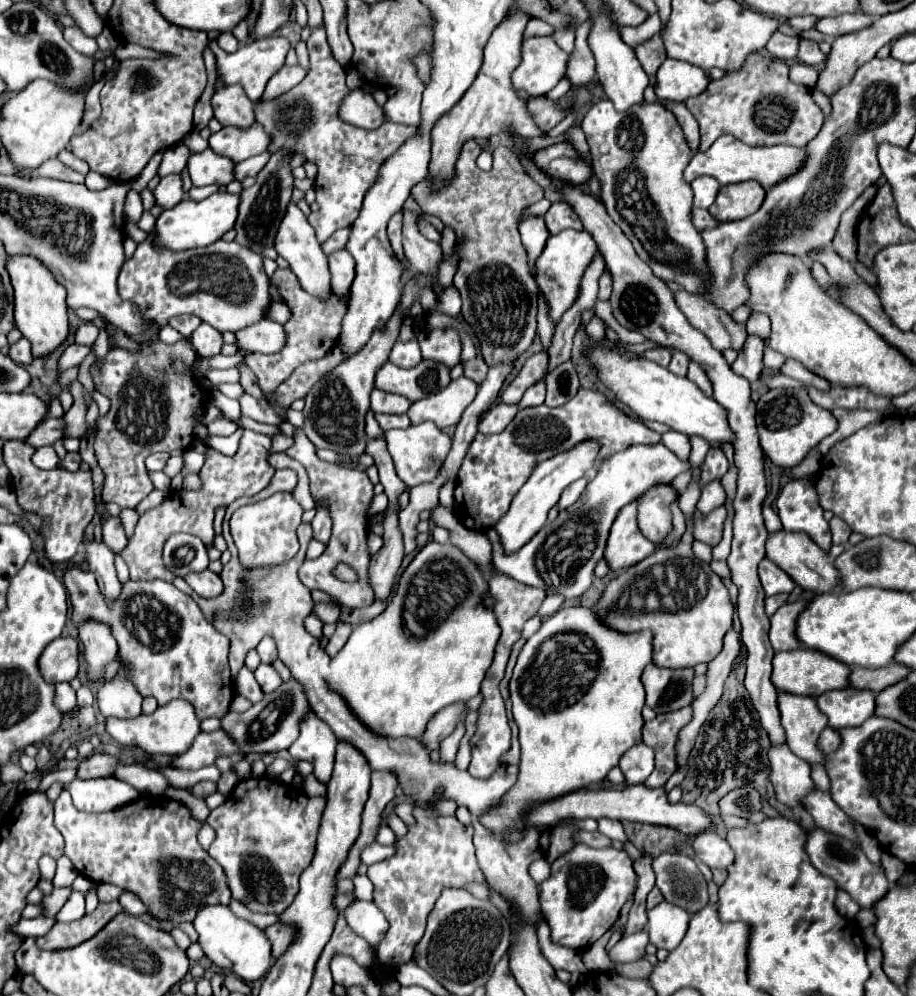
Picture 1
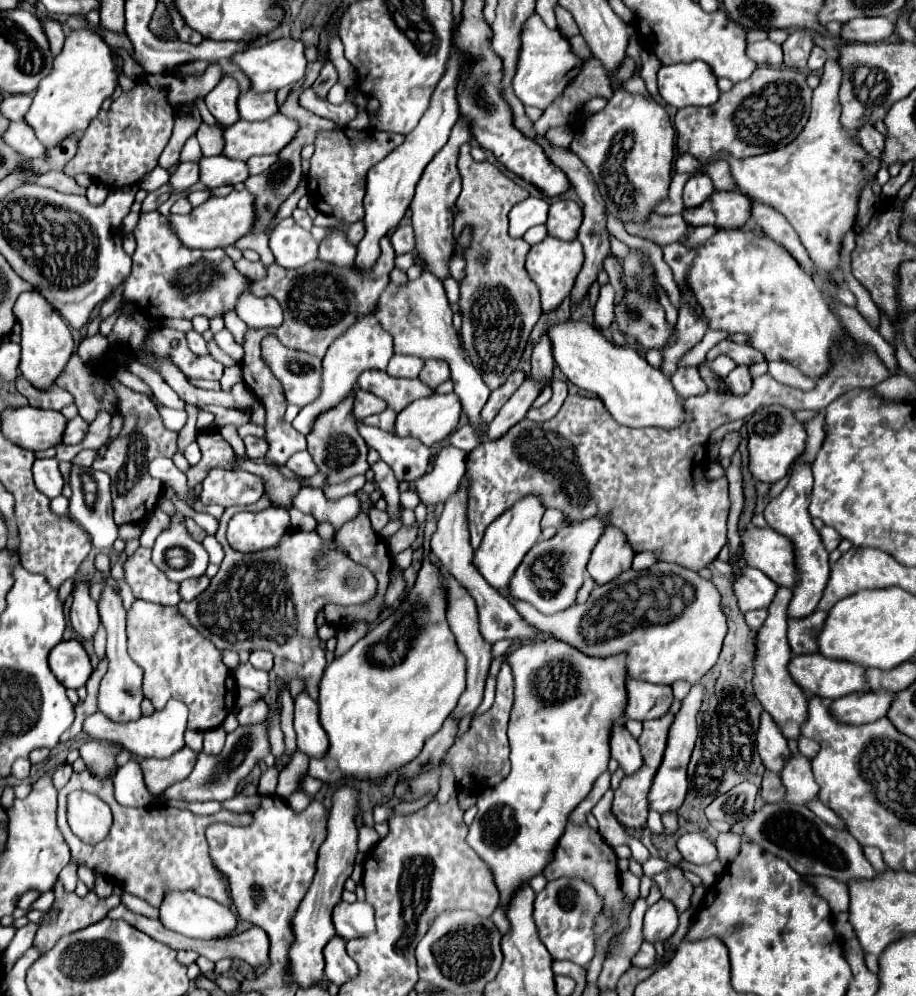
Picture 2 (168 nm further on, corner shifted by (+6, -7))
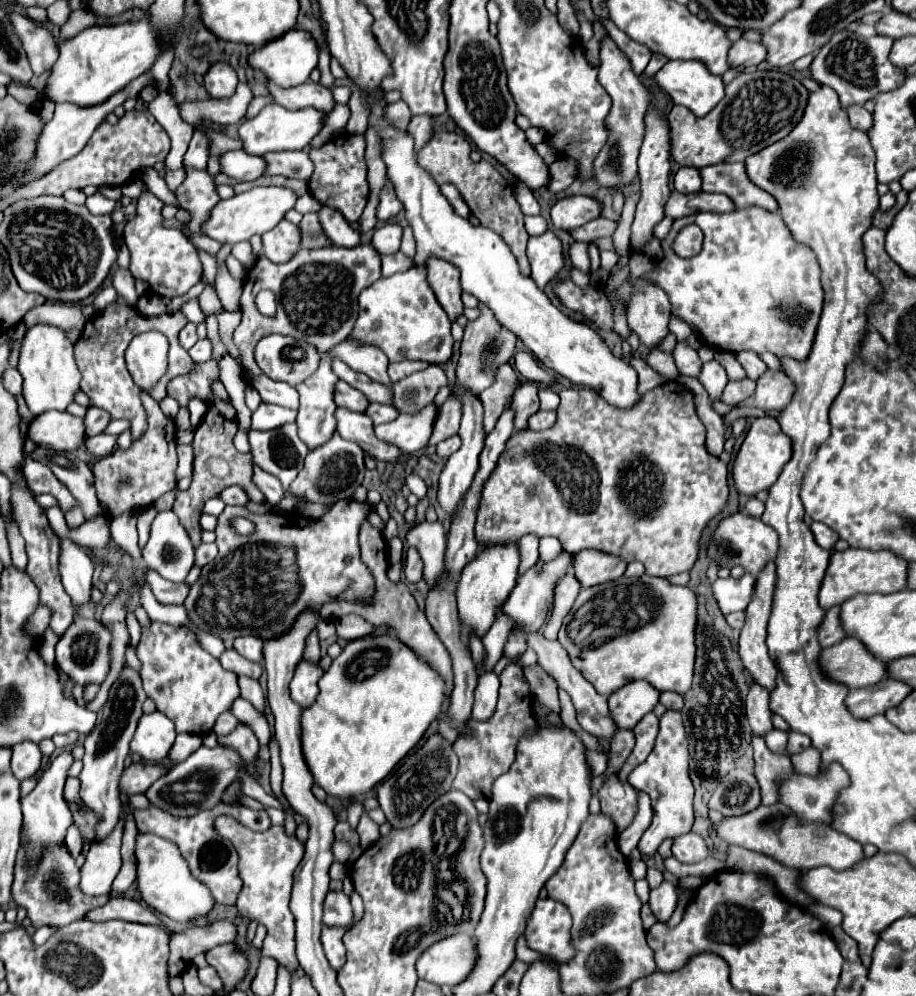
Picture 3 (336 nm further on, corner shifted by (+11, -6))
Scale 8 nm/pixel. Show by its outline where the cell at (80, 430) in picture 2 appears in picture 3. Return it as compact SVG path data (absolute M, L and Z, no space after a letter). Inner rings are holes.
M89 408L87 416L85 416L85 426L87 426L87 436L95 436L95 434L101 434L107 424L111 422L111 414L107 410L101 410L101 408Z

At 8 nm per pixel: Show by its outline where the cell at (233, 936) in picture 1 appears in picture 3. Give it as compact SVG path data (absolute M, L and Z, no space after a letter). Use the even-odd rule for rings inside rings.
M137 834L135 840L135 858L137 858L137 888L141 898L155 908L157 912L169 916L177 922L187 922L199 916L205 916L213 908L213 898L207 886L203 886L187 868L185 858L179 854L179 848L155 834Z

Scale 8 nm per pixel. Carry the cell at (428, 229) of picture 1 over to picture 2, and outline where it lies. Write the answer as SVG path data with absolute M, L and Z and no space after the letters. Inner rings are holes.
M400 225L398 229L394 229L394 233L390 235L390 241L392 241L392 247L394 247L396 255L414 251L414 247L416 247L416 239L414 239L412 225Z

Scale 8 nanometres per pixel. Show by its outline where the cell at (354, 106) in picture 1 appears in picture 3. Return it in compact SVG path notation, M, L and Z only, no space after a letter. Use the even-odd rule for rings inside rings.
M267 82L267 90L273 96L273 102L281 104L287 110L301 110L303 106L319 106L319 110L331 112L335 108L331 90L315 82L305 82L293 88L281 88L273 82Z

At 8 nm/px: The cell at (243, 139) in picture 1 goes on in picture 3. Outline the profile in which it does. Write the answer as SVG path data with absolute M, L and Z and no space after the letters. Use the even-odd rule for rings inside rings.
M267 104L255 118L245 120L239 126L239 138L243 140L243 148L249 154L259 154L259 156L275 150L303 150L321 132L325 116L327 116L325 112L311 106L303 110L287 110L279 104Z

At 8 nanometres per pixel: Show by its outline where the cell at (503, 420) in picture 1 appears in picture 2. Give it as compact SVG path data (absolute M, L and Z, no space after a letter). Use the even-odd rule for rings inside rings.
M464 425L460 429L456 429L450 437L450 443L454 447L460 447L462 451L472 451L474 447L478 447L482 443L482 435L478 431L478 427L474 425Z

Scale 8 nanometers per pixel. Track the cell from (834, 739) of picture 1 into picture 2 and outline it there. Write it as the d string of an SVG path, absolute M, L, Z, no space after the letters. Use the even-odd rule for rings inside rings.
M800 737L800 739L798 739L798 749L800 749L800 753L802 753L804 757L814 759L814 757L818 755L818 751L820 751L820 745L818 745L816 741L808 739L808 737Z

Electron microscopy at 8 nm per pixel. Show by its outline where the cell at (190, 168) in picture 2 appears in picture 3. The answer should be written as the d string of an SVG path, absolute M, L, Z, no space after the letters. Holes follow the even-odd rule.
M197 128L193 132L189 150L185 154L185 166L197 166L197 168L207 168L207 158L209 158L209 138L203 128Z

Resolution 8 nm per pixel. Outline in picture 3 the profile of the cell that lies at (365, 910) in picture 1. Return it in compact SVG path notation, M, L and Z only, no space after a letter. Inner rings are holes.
M329 892L323 902L323 924L327 926L347 926L351 924L353 908L343 892Z

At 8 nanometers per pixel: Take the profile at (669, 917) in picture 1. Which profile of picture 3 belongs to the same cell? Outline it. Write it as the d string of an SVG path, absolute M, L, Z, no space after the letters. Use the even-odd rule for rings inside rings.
M663 880L663 884L655 890L651 890L651 898L649 898L649 906L653 910L653 914L659 918L659 922L667 922L669 916L673 914L677 904L677 892L675 892L675 884L669 880Z

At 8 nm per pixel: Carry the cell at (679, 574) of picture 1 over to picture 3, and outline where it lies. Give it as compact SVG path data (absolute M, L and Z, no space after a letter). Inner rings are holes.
M643 574L641 578L621 576L613 582L581 588L573 608L563 620L559 642L569 652L573 666L603 696L613 694L633 680L645 680L659 692L671 690L685 694L691 688L691 674L695 664L695 594L691 594L691 590L687 590L685 586L673 586L665 578L647 574ZM581 622L595 622L597 626L593 626L589 632L583 632L583 626L587 624Z

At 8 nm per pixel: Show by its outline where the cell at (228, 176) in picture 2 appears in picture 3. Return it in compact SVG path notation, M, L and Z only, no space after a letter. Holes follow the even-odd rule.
M231 150L221 156L221 172L237 180L257 180L263 176L267 162L261 156L247 154L245 150Z

